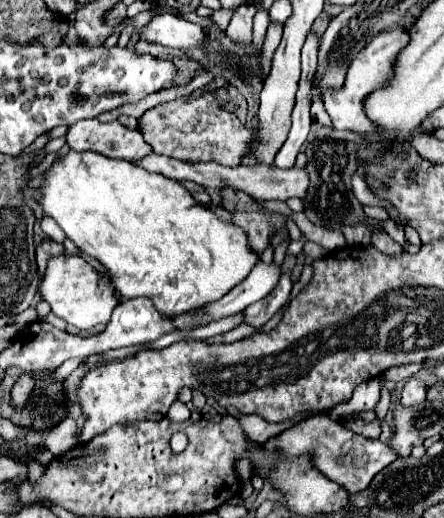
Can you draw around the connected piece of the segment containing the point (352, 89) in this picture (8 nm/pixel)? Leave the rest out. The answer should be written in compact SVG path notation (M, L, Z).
M402 27L378 33L368 45L364 45L364 49L350 63L350 67L346 71L346 83L340 89L326 89L322 93L322 103L324 103L324 109L334 123L334 129L346 129L346 131L354 131L360 135L378 133L376 123L370 121L364 113L364 99L372 91L384 87L392 79L392 75L394 75L392 67L396 63L396 57L408 45L408 41L410 41L410 35Z

